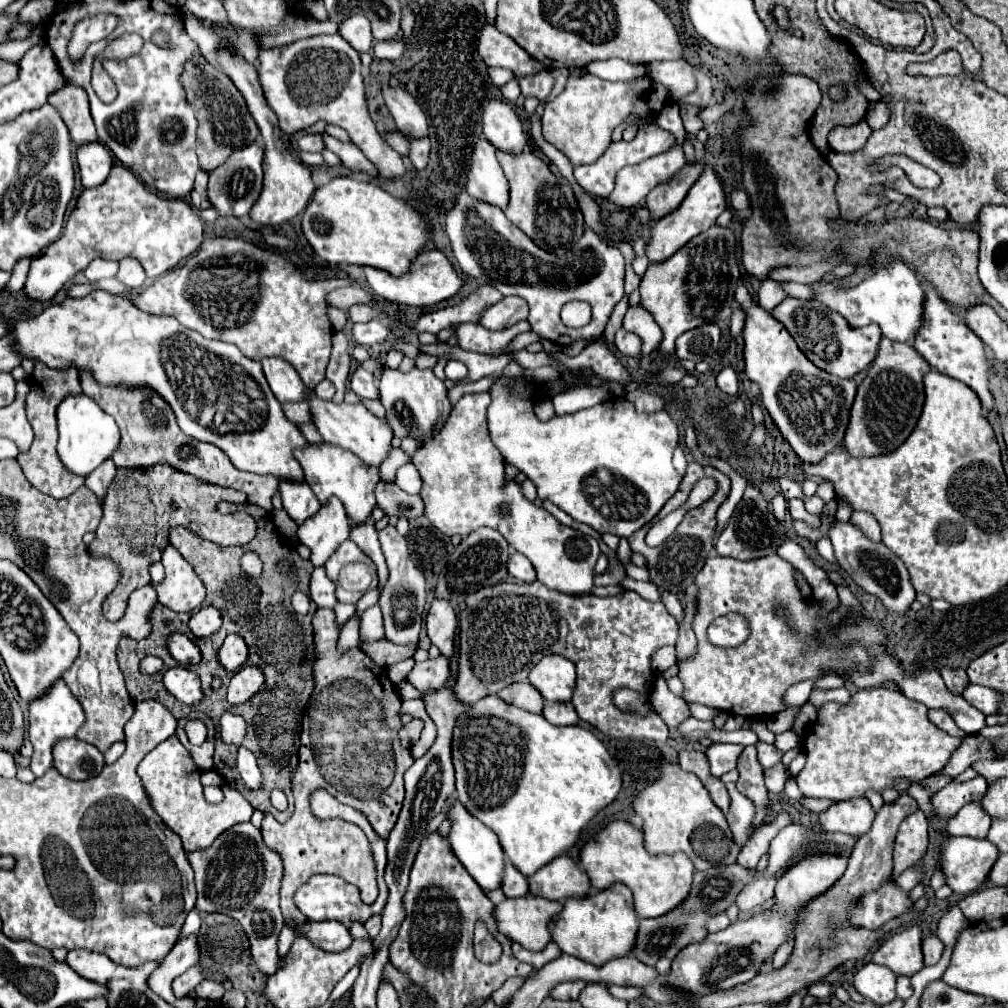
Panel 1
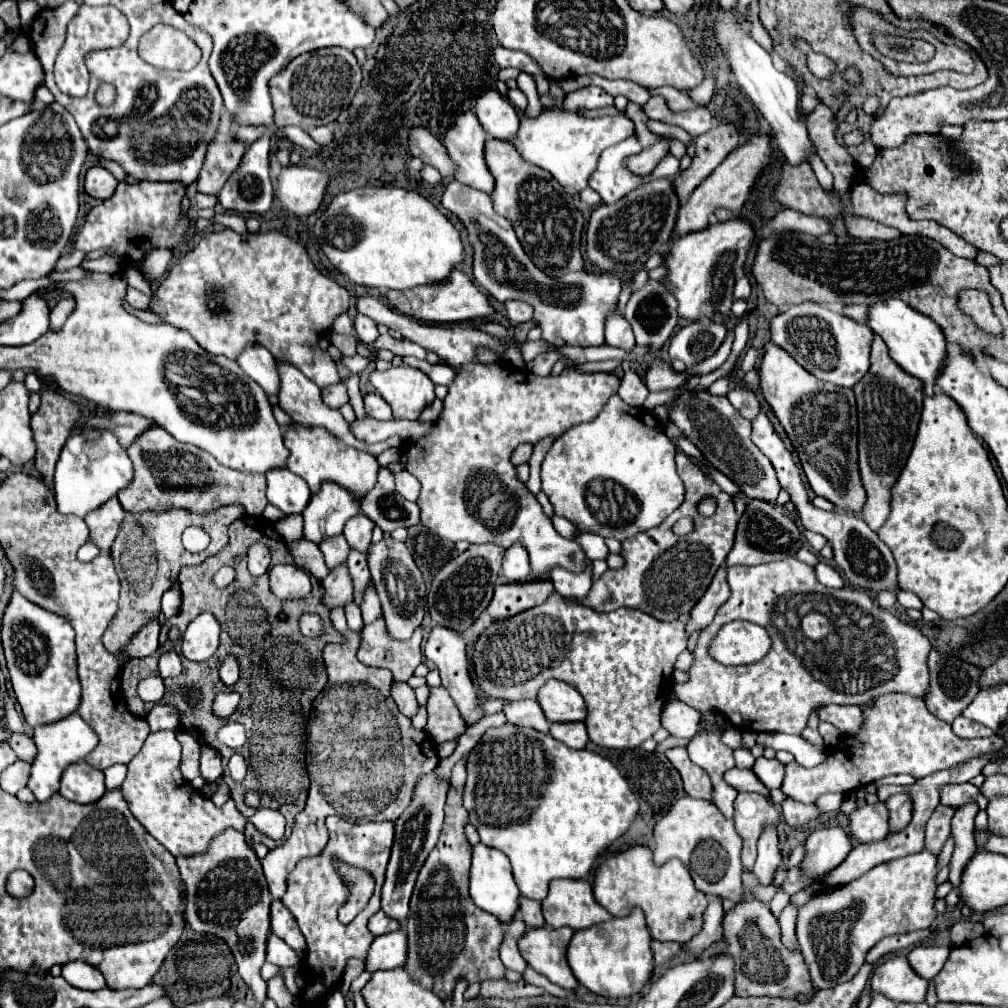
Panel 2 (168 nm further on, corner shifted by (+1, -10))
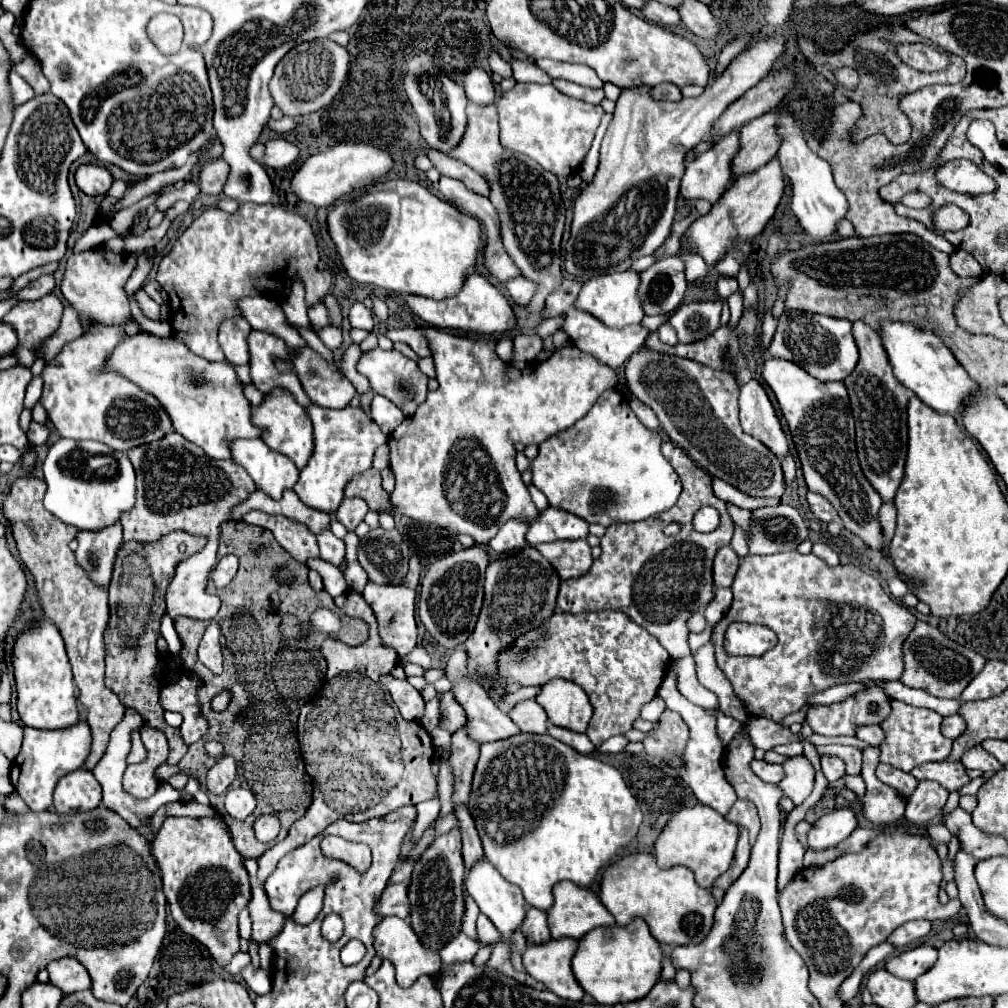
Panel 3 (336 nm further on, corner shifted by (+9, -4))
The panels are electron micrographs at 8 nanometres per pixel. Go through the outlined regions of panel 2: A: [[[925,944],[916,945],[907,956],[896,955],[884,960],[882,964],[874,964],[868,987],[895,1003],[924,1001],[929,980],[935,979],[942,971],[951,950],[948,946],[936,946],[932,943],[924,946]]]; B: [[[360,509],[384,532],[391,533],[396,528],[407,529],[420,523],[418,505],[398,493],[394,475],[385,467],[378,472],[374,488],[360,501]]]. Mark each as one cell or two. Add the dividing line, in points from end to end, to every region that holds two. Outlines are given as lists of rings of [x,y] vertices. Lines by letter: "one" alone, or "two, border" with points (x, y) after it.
A: two, border (907, 956), (909, 965), (928, 981)
B: one

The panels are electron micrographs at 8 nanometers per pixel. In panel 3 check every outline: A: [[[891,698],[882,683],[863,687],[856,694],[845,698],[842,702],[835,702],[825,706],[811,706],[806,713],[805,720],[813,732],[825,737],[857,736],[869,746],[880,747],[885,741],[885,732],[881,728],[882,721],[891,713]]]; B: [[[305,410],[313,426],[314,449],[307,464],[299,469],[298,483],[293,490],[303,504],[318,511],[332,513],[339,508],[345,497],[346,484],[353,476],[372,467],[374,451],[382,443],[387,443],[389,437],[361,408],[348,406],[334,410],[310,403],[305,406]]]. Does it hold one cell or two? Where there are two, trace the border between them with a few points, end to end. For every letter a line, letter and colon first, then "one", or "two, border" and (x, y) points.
A: two, border (880, 725), (860, 725), (854, 731), (855, 734)
B: one

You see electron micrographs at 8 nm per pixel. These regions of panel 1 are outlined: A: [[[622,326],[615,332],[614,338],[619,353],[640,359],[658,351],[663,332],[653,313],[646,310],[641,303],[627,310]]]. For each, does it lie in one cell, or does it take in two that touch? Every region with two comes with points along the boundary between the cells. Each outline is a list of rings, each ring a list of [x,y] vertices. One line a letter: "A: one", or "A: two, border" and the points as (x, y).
A: two, border (622, 327), (632, 331), (638, 337), (640, 357)

